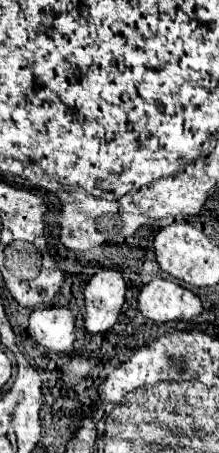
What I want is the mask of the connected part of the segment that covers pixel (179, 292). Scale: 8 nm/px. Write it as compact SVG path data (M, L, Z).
M167 279L149 281L141 289L137 305L143 317L153 319L157 323L191 319L203 313L203 303L197 295Z

